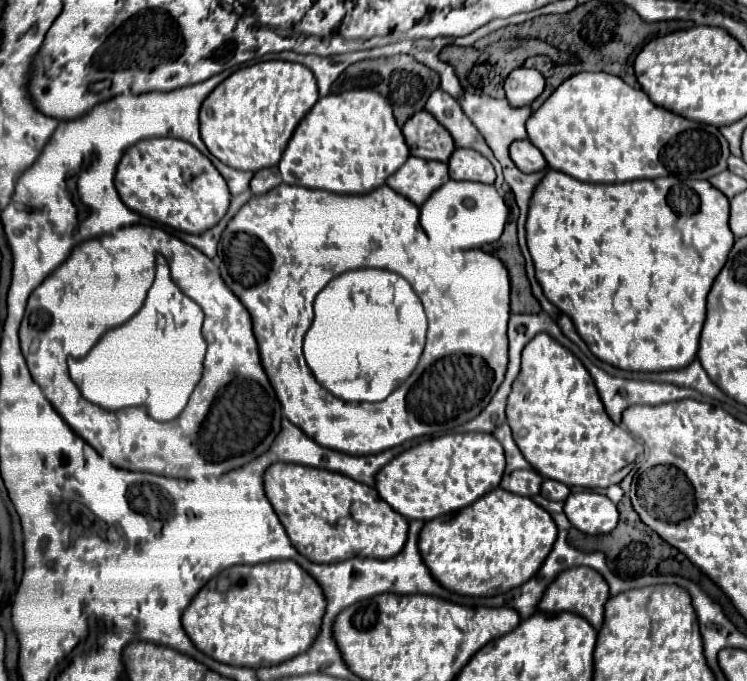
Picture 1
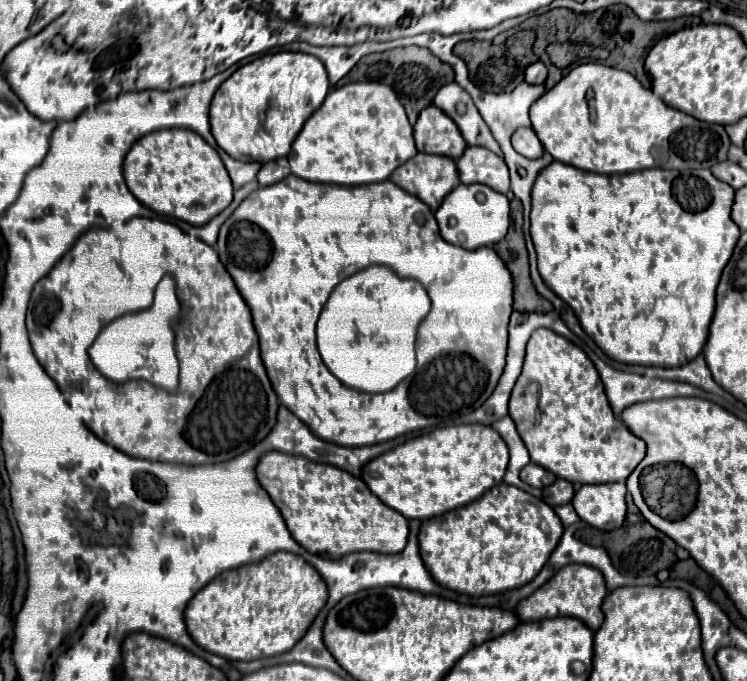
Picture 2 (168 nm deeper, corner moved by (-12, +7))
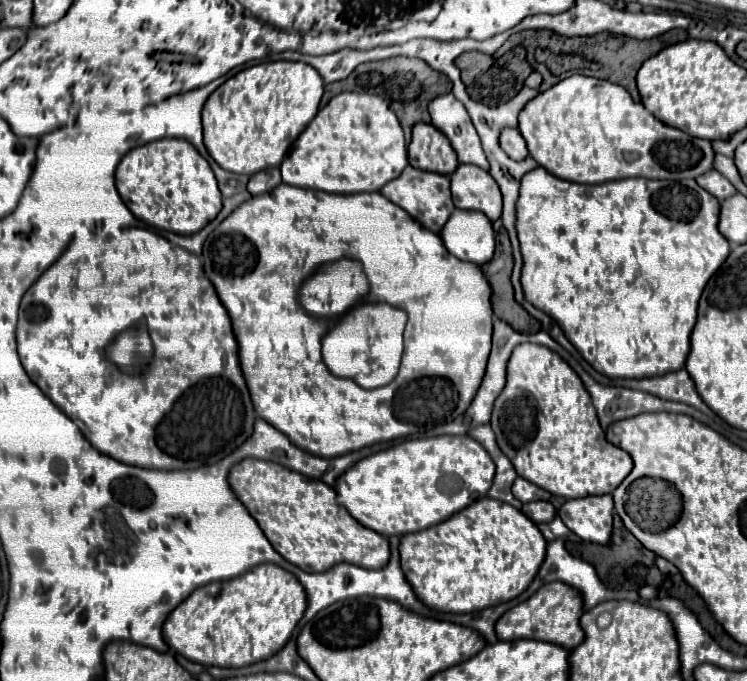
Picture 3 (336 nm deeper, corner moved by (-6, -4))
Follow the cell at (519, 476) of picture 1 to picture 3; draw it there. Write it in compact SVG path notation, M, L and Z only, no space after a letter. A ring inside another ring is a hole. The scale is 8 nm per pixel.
M516 478L512 484L512 494L520 500L520 502L532 502L532 500L548 500L550 492L536 488L534 484L530 484L524 478Z

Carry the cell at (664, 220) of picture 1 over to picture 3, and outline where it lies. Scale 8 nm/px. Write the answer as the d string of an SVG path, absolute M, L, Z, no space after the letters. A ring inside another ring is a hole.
M542 166L530 170L522 176L522 192L518 198L518 212L516 212L516 232L520 240L522 252L522 290L526 300L536 306L538 310L546 312L554 318L566 338L574 344L574 348L582 354L582 358L600 374L608 378L648 378L664 372L674 372L684 368L688 350L690 350L690 334L696 324L696 308L698 298L710 280L710 276L722 266L730 252L728 240L718 232L718 214L720 204L710 196L704 188L700 188L694 180L648 180L648 178L624 178L614 182L604 182L596 186L582 186L576 182L560 180L546 172Z

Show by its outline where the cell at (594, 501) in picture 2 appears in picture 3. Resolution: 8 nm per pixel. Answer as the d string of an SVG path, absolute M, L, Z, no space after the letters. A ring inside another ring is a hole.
M604 494L566 500L560 506L558 516L582 540L608 544L612 532L612 510L614 510L612 496Z

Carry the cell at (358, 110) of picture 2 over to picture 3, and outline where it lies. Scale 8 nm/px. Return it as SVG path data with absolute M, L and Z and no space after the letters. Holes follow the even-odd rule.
M342 92L334 96L306 126L286 154L282 182L328 193L378 192L408 166L406 140L396 114L370 92Z

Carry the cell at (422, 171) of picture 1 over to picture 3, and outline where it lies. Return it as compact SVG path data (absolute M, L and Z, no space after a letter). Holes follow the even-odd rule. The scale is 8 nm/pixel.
M408 166L402 172L402 176L394 178L380 192L388 200L392 200L400 208L404 208L424 228L428 228L428 230L432 230L436 234L440 234L440 230L448 222L450 214L454 212L454 204L452 204L452 196L450 196L450 178L442 176L442 174L436 174L436 172L424 172L424 170L416 170L416 168Z

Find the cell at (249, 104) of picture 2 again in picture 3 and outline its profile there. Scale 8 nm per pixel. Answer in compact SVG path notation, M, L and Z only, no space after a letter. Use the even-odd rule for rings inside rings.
M278 60L278 62L262 62L240 70L238 74L228 78L222 86L218 86L218 90L210 96L210 100L206 100L206 108L202 110L206 148L210 156L224 170L236 174L254 174L268 166L278 166L284 154L288 152L288 148L292 146L292 142L316 116L322 92L324 92L324 82L310 64Z

